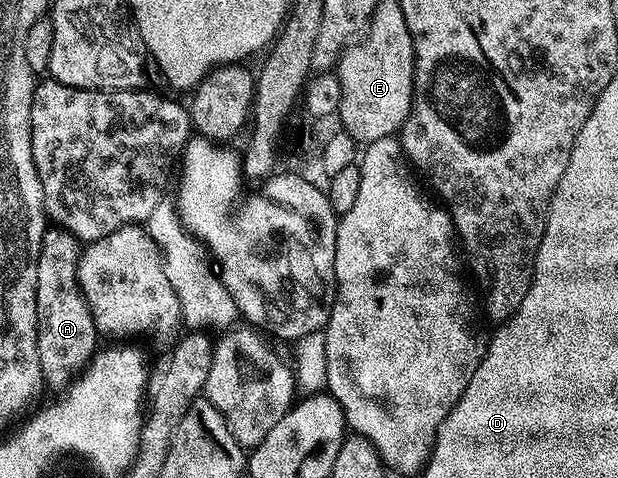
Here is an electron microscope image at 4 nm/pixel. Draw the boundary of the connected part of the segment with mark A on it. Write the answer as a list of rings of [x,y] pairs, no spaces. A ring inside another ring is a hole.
[[[62,228],[46,229],[41,247],[39,248],[39,260],[35,272],[35,304],[36,312],[36,348],[39,349],[39,362],[42,379],[49,385],[66,385],[73,375],[76,375],[93,357],[98,349],[99,331],[94,323],[93,310],[89,306],[79,282],[79,270],[81,268],[81,254],[83,243],[69,230]]]

